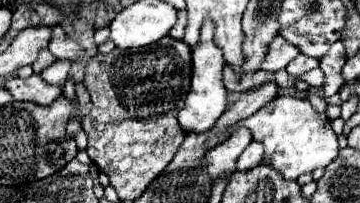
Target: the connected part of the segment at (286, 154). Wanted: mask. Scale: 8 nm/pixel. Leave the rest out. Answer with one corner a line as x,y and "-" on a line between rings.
277,96
241,124
251,130
253,140
263,144
267,164
279,170
287,180
297,180
305,172
329,166
339,152
337,134
325,114
319,114
307,100
295,96

